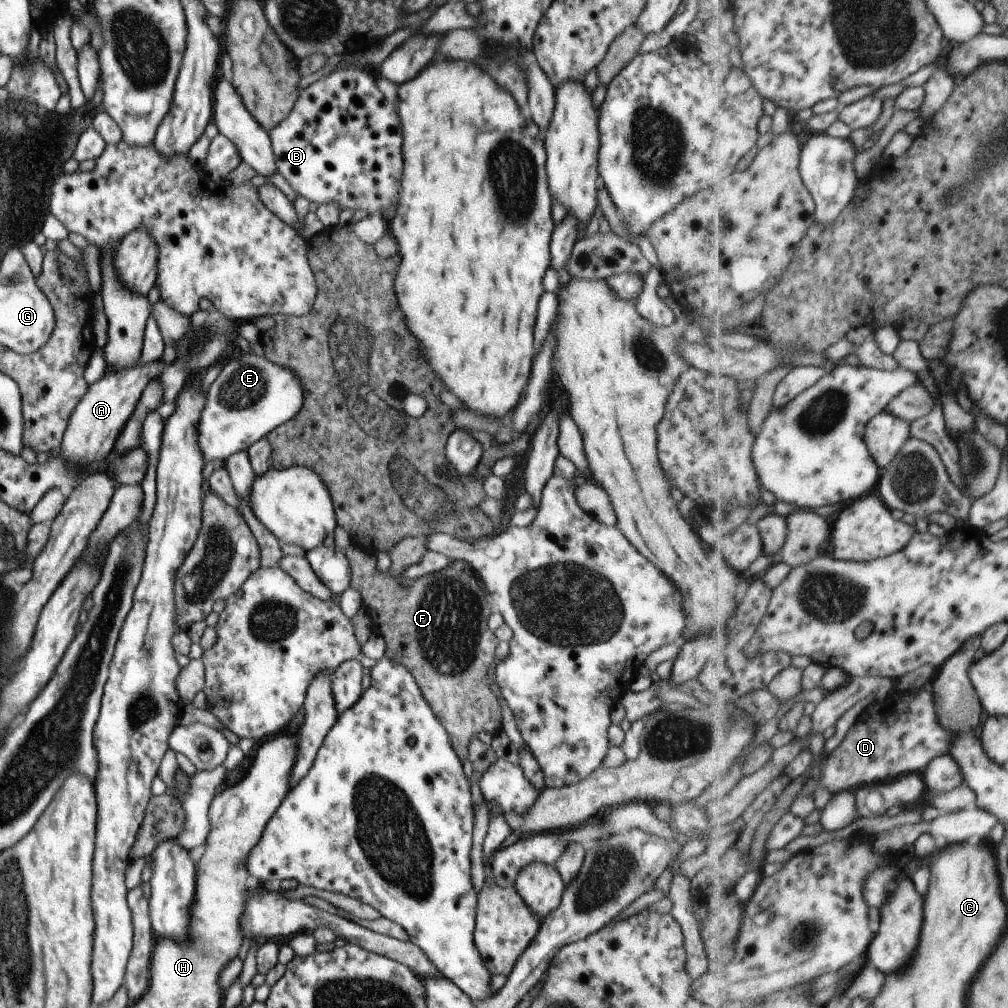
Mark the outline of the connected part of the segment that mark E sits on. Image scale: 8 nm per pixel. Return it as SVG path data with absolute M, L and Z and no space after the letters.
M237 351L229 358L224 369L206 393L206 408L202 410L200 422L198 422L198 444L204 456L204 462L212 460L227 461L236 452L247 451L256 440L266 436L281 424L293 419L302 410L302 404L306 398L306 388L302 388L302 380L298 378L298 372L292 372L276 362L272 362L266 356Z

